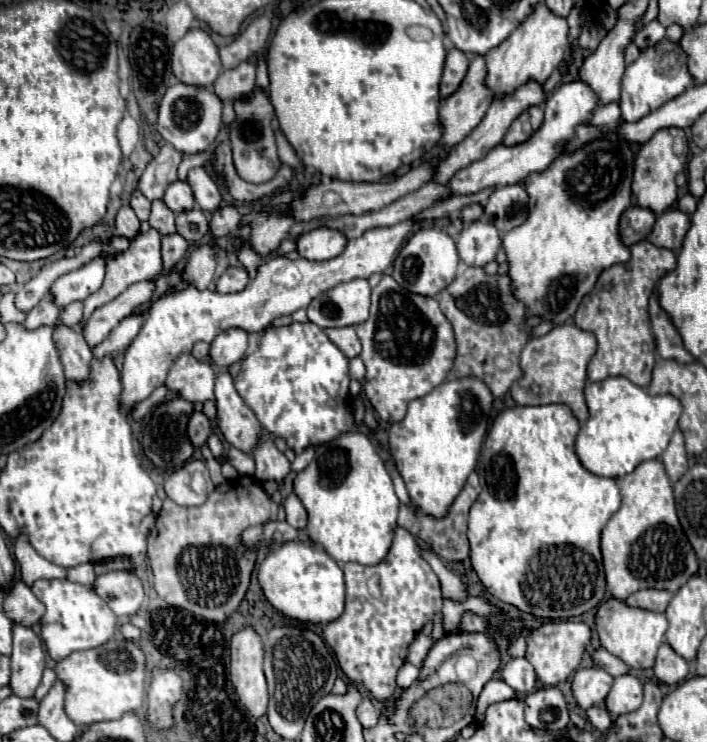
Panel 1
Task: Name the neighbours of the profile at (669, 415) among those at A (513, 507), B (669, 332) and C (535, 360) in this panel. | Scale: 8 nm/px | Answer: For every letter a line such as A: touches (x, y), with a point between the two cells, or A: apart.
A: touches (582, 464)
B: apart
C: touches (586, 403)

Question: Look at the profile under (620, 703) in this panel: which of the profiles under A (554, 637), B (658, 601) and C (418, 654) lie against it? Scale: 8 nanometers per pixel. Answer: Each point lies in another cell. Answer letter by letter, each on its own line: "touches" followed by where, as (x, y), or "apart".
A: apart
B: apart
C: apart

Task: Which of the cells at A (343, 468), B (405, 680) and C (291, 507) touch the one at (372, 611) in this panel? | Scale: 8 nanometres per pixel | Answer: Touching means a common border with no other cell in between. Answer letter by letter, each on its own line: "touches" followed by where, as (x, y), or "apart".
A: touches (379, 561)
B: touches (397, 673)
C: apart

